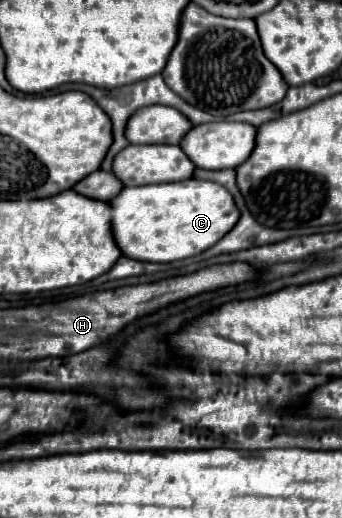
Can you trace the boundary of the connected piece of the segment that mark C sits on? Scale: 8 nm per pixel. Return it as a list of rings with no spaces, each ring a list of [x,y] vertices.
[[[182,180],[124,188],[110,200],[112,234],[124,256],[140,262],[174,262],[214,246],[238,220],[240,212],[222,186],[206,180]]]

